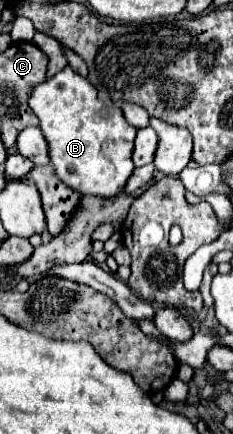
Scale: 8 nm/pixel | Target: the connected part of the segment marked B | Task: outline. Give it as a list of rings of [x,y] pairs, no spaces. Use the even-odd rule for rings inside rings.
[[[70,66],[38,84],[28,104],[38,116],[40,128],[26,128],[20,132],[16,148],[24,158],[32,160],[36,166],[52,162],[56,176],[80,194],[116,198],[124,192],[124,186],[134,170],[132,152],[136,128],[124,120],[118,104],[112,100],[100,100],[98,90]]]

